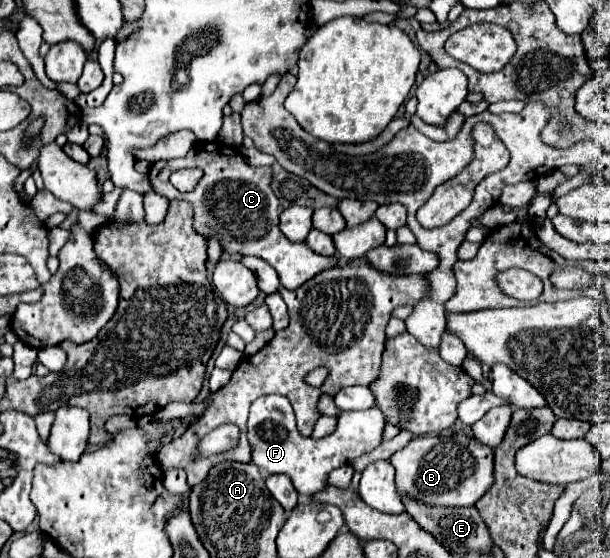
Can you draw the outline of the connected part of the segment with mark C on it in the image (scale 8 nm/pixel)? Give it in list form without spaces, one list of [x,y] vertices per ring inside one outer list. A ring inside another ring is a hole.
[[[196,142],[192,150],[180,160],[164,160],[150,166],[148,172],[150,184],[154,192],[160,196],[176,196],[186,200],[194,206],[194,230],[200,232],[204,238],[216,234],[220,238],[222,250],[228,254],[248,254],[258,256],[274,266],[278,278],[284,288],[296,290],[306,280],[316,276],[318,272],[338,264],[338,258],[326,258],[312,250],[306,244],[296,244],[284,238],[278,228],[278,198],[270,188],[272,182],[272,168],[262,166],[254,168],[246,164],[240,150],[226,146],[224,142]],[[180,168],[200,168],[204,176],[200,178],[198,186],[192,192],[180,192],[170,184],[170,174]],[[226,220],[232,220],[230,224]]]

